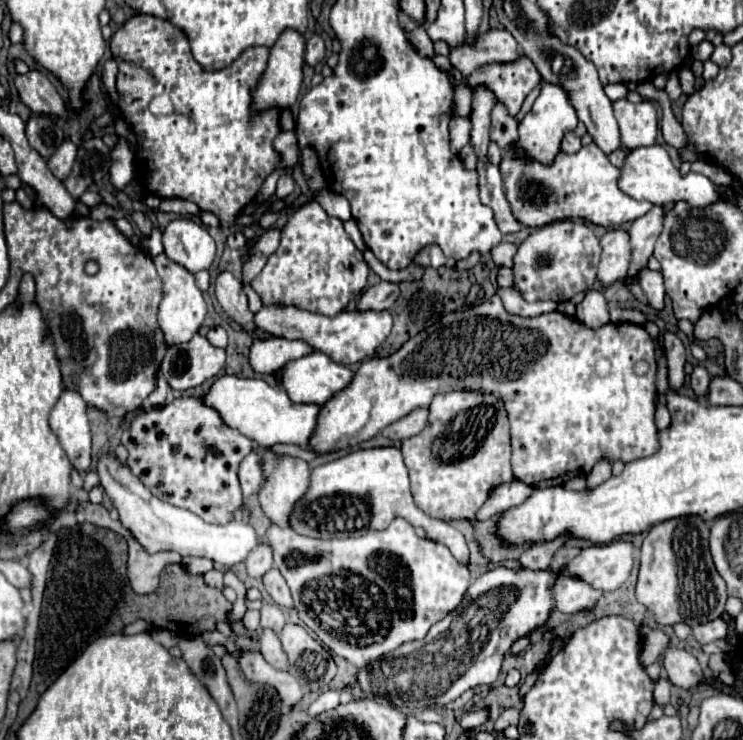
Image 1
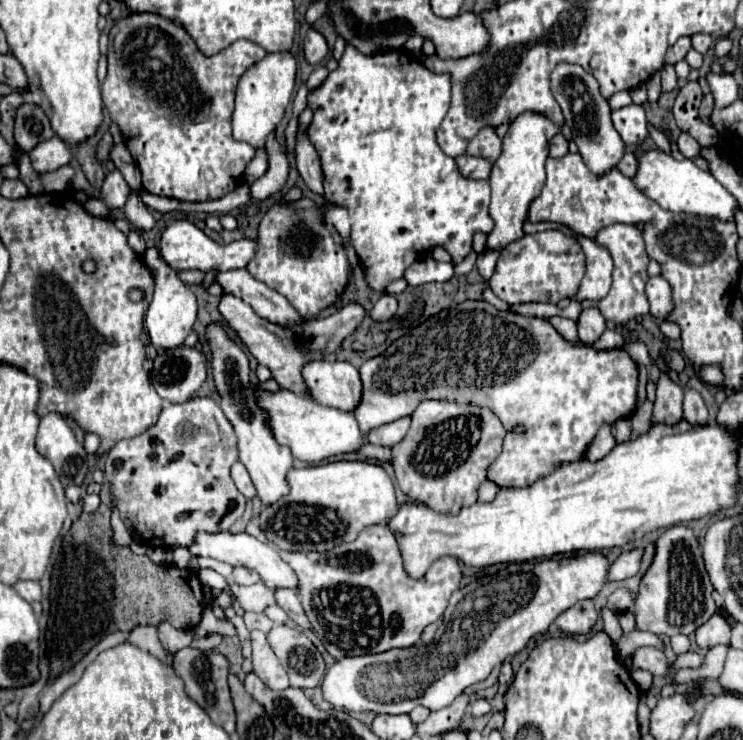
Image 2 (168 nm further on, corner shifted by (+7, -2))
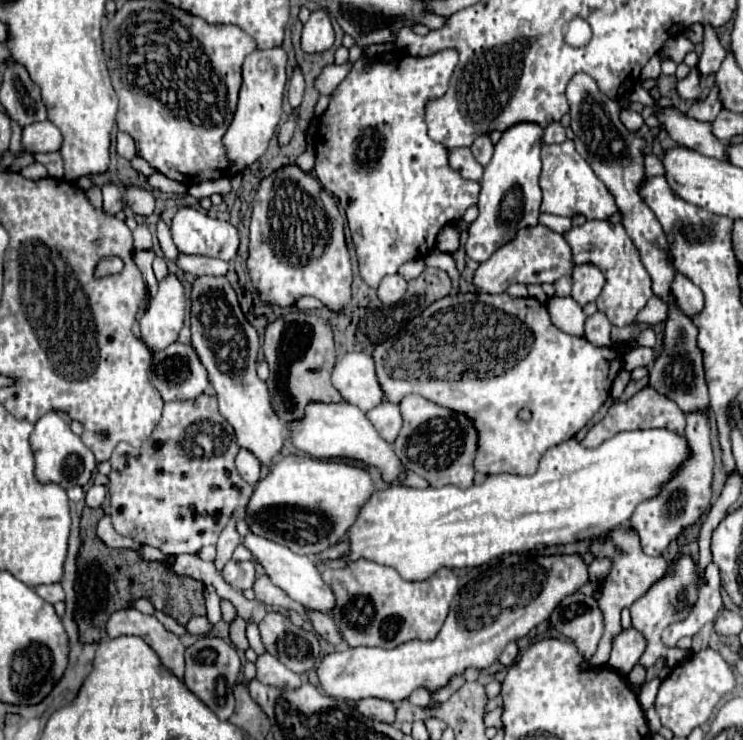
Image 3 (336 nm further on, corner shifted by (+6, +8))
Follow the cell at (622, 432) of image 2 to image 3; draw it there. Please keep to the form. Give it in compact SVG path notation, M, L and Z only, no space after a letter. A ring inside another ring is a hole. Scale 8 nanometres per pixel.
M650 386L642 388L640 392L636 392L630 400L626 402L618 402L614 404L608 414L598 422L594 424L586 438L580 442L582 446L586 448L596 448L600 446L604 440L608 440L610 436L622 432L622 430L644 430L644 428L666 428L670 432L676 432L676 434L684 434L684 426L686 426L686 418L682 414L682 410L678 410L678 406L674 406L674 402L670 402L668 398L662 398L662 394L658 394L656 390L652 390Z

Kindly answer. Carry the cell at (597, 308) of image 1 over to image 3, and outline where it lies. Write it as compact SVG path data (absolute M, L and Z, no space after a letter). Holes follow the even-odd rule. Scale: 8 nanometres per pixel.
M596 312L594 316L590 316L586 320L586 330L584 330L584 338L594 344L594 346L612 346L612 338L610 338L610 330L612 324L608 322L608 318L602 312Z

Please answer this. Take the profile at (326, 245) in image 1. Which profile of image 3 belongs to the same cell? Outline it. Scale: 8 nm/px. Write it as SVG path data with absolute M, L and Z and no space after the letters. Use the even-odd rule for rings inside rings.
M296 164L282 166L264 180L274 182L260 182L252 200L246 260L258 296L282 308L292 306L302 296L314 296L332 312L342 312L352 298L352 268L336 198L322 188L318 178L302 172Z

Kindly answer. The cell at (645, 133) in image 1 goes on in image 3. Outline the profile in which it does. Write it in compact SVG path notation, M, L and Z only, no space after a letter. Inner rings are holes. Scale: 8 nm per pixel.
M622 110L620 112L620 120L622 120L622 124L630 130L630 132L636 132L636 130L640 130L640 126L644 124L644 120L642 120L642 116L638 114L638 112L634 112L634 110Z

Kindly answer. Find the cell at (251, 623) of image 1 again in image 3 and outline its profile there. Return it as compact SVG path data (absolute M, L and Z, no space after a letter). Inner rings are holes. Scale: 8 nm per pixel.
M194 616L188 624L186 624L186 632L192 636L200 636L200 634L208 634L212 630L212 626L208 624L206 618L202 616Z

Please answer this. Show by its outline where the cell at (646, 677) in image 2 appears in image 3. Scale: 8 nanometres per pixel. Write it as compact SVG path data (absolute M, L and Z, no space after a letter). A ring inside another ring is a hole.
M684 556L672 574L668 574L666 578L662 578L660 582L656 582L640 600L636 600L632 606L630 606L630 614L632 614L632 626L646 638L646 650L644 654L640 656L640 664L644 668L650 668L654 666L654 662L658 658L666 658L668 662L668 648L662 644L660 640L660 634L662 630L672 624L672 622L678 622L678 620L684 620L690 612L690 608L694 606L698 598L698 570L696 570L696 564Z

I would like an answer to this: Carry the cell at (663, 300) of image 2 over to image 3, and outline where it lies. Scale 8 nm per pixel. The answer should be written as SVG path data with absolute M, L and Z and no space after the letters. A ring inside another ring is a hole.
M676 274L672 290L674 290L674 298L676 298L676 302L678 302L682 312L686 312L688 316L696 316L696 314L702 312L702 308L704 308L704 294L684 274Z

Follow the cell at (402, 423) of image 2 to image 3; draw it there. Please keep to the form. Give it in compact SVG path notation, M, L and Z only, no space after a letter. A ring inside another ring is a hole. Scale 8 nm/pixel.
M382 402L382 406L368 410L366 416L386 442L392 444L396 440L400 428L402 428L402 416L398 414L398 404Z

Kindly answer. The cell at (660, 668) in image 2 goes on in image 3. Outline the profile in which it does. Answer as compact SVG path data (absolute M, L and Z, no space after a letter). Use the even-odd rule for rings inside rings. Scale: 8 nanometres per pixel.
M634 628L620 630L612 640L612 652L610 652L608 666L626 676L634 668L638 658L642 656L644 648L646 648L646 642L642 634L638 634L638 630Z

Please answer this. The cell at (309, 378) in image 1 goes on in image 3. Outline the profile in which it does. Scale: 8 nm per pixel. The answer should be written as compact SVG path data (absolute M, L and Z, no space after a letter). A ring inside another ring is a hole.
M350 352L338 360L332 382L346 402L358 406L364 412L386 400L376 376L374 358L368 354Z

